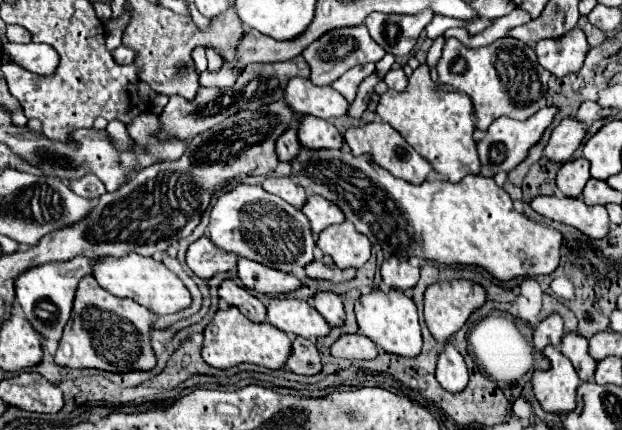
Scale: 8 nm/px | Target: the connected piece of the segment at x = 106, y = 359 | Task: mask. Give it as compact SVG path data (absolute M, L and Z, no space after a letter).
M84 276L74 296L70 324L58 342L54 362L70 368L98 368L106 372L152 370L156 364L148 330L156 316L130 298L118 298L104 290L94 276Z

